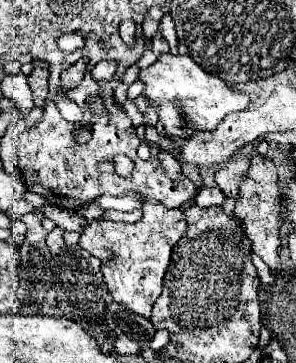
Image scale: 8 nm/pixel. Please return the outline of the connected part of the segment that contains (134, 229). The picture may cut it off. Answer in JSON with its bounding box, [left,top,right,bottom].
[79,198,187,318]

